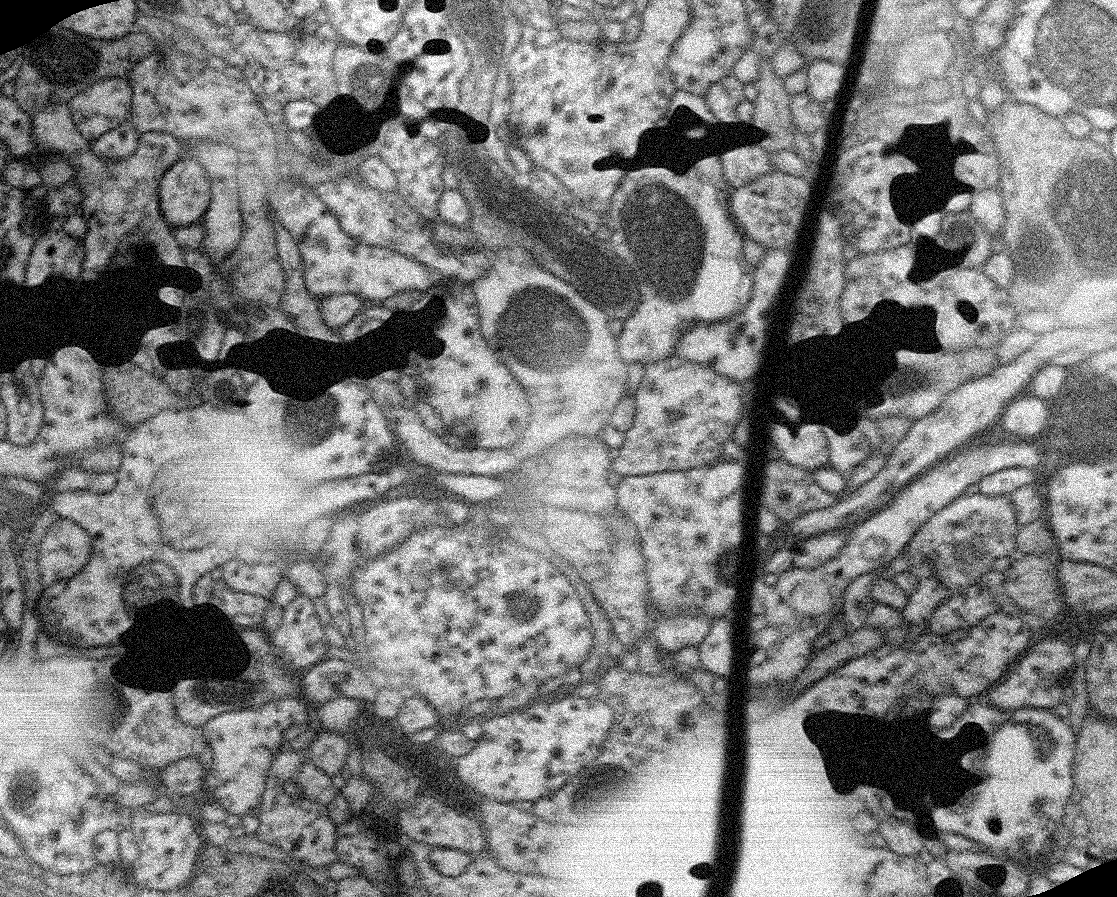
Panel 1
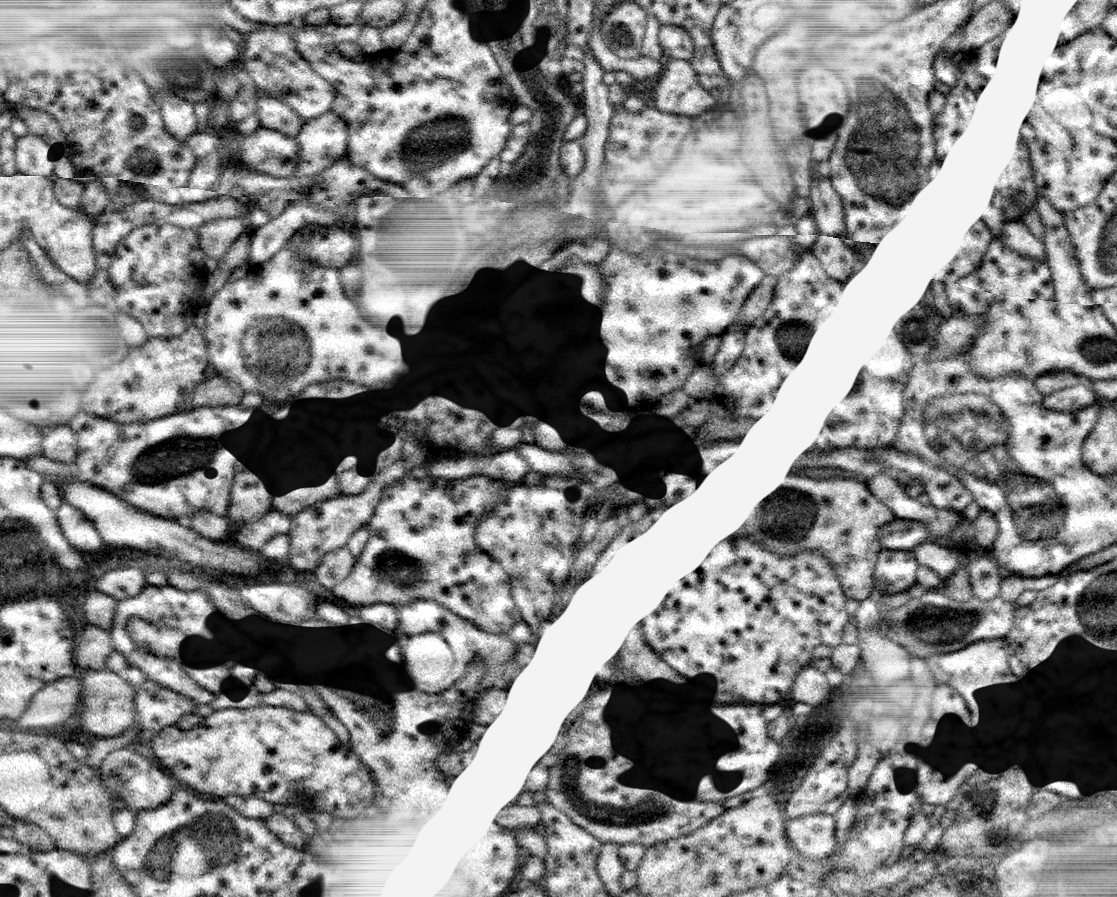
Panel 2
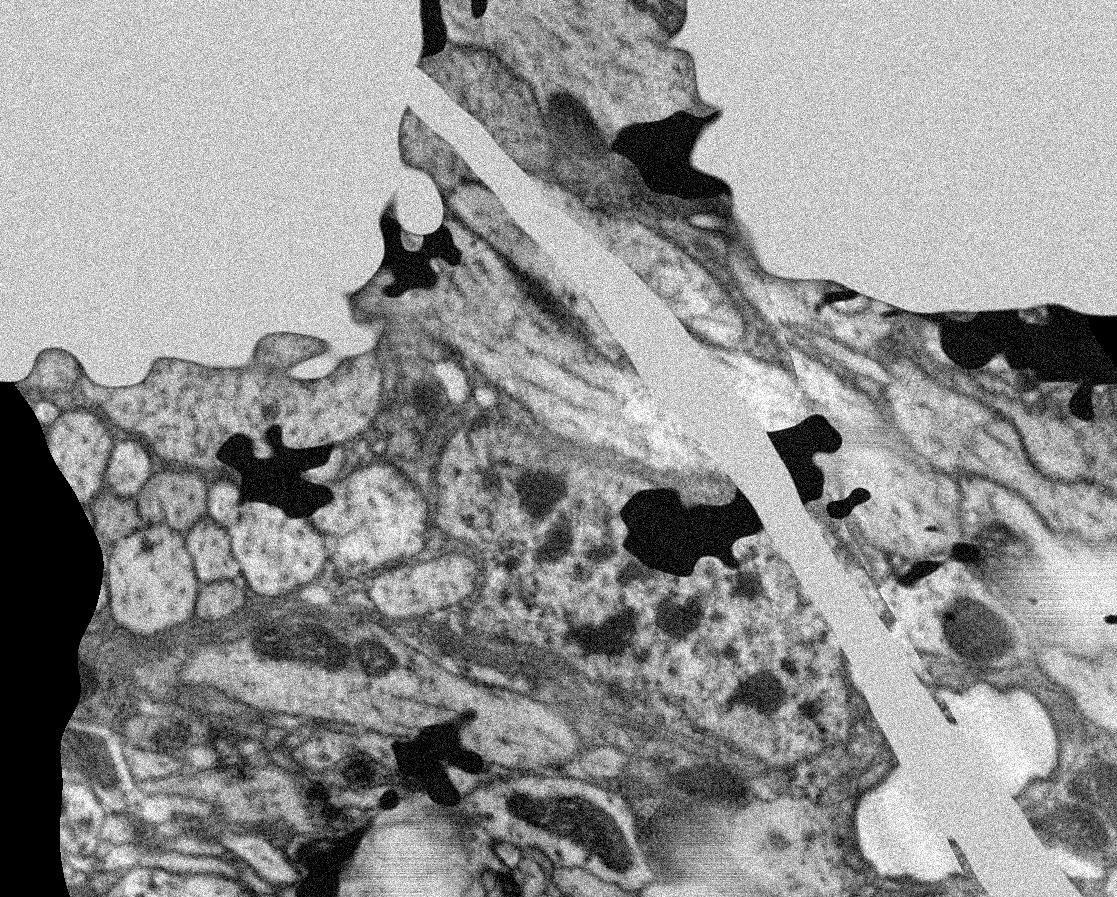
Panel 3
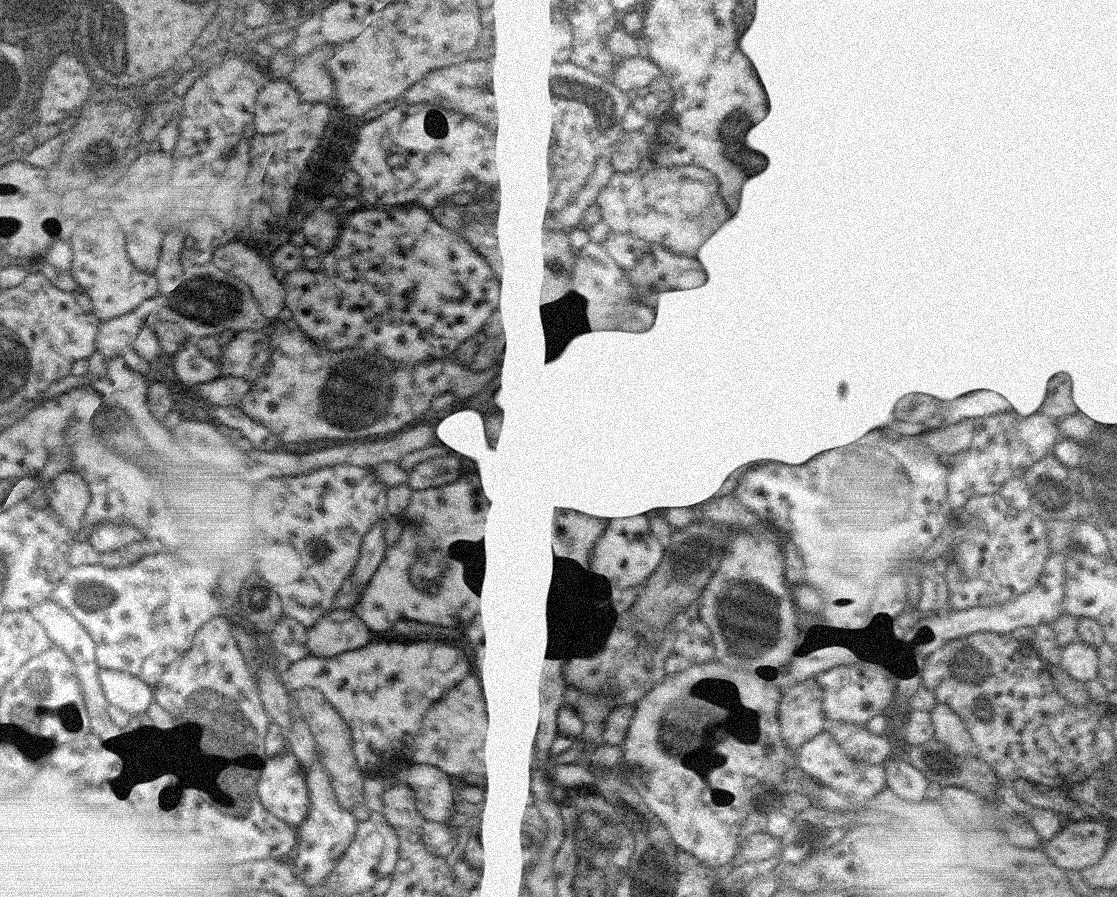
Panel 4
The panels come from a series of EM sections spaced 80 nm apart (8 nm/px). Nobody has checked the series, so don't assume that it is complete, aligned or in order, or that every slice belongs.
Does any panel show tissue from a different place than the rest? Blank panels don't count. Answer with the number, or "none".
3

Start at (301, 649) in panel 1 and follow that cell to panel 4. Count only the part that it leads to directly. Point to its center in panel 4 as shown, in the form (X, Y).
(245, 358)

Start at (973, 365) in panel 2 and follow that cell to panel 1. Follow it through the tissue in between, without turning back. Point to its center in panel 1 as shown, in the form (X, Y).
(77, 418)

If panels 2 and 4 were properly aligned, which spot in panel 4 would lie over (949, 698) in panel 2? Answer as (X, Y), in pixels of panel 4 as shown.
(144, 257)

